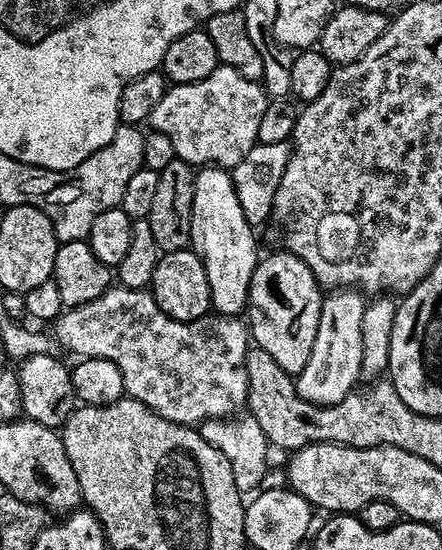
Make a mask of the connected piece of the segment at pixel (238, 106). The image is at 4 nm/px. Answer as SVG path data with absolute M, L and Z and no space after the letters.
M219 64L206 79L198 79L198 83L169 87L158 107L154 107L150 125L174 143L179 160L193 167L218 165L231 171L258 144L258 123L269 100L257 82L238 75L234 67Z

